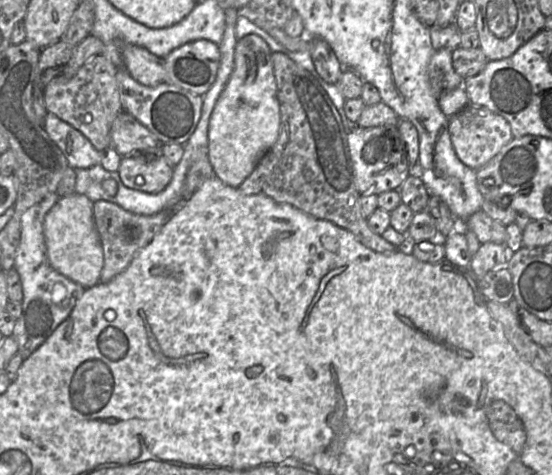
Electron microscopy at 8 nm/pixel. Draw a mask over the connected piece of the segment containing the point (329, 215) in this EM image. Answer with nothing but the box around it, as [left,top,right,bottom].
[238,52,397,252]

